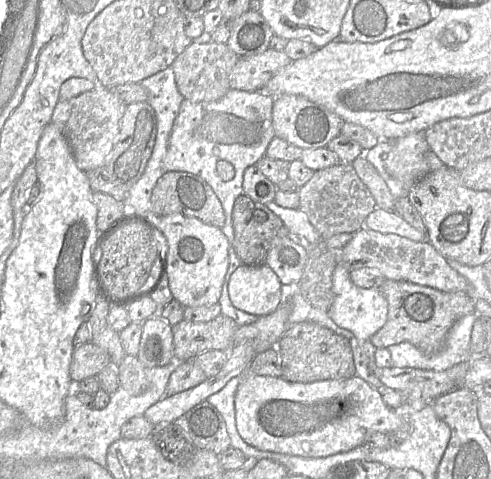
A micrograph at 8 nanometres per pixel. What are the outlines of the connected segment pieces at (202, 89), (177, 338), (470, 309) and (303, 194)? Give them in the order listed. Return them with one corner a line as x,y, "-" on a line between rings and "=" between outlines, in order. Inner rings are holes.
192,42
171,64
181,95
193,102
211,102
222,98
230,89
230,75
239,56
224,43
=
222,314
209,322
183,319
172,326
175,361
191,360
210,350
229,351
238,328
233,319
=
385,280
378,287
388,302
384,326
369,340
376,348
409,342
426,355
439,352
453,324
461,317
475,312
475,300
466,292
444,292
408,281
=
339,163
337,165
317,170
312,178
299,188
299,209
303,211
310,223
320,234
322,240
340,234
340,233
355,233
362,229
368,215
376,208
376,202
363,181
357,175
351,164

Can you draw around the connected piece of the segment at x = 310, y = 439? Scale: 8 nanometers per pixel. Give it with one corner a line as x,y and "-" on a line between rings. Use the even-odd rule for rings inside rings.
245,372
235,394
236,428
249,445
279,454
306,458
321,458
352,450
367,442
374,432
393,433
394,442
406,434
407,415
413,407
399,406
397,411
388,407
382,395
367,381
357,375
345,379
321,380
310,383
290,382
282,377
260,376

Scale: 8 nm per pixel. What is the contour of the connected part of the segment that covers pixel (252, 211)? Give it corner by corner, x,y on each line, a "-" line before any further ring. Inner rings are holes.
239,195
232,212
233,248
245,265
265,265
271,242
276,237
291,237
283,221
268,207

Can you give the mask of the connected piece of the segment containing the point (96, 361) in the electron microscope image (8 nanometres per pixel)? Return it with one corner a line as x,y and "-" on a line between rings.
93,342
77,345
72,354
70,377
74,383
96,377
109,364
111,359
108,353

